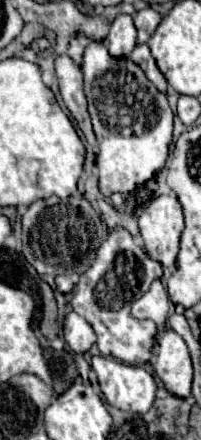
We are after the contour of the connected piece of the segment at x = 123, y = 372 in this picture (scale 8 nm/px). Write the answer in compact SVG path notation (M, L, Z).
M93 356L91 368L95 370L99 388L111 406L135 414L143 414L153 406L157 384L143 366Z

